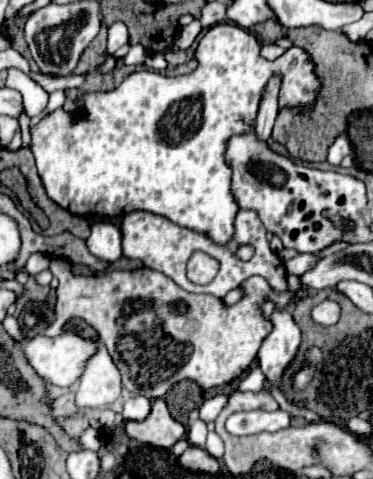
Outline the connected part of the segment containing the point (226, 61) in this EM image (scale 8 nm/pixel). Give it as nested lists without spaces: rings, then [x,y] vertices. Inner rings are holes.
[[[218,23],[200,39],[194,51],[198,67],[192,73],[166,77],[154,71],[136,71],[112,91],[84,95],[80,99],[82,113],[56,109],[42,117],[30,133],[38,175],[48,197],[72,215],[94,213],[98,217],[112,219],[136,209],[150,211],[182,227],[206,233],[220,245],[228,243],[234,235],[234,217],[238,213],[238,203],[230,193],[232,173],[224,157],[230,137],[252,129],[262,91],[272,75],[282,79],[278,109],[310,109],[322,89],[322,81],[314,71],[314,61],[302,47],[294,45],[274,61],[264,59],[260,51],[262,45],[254,33],[232,23]]]

